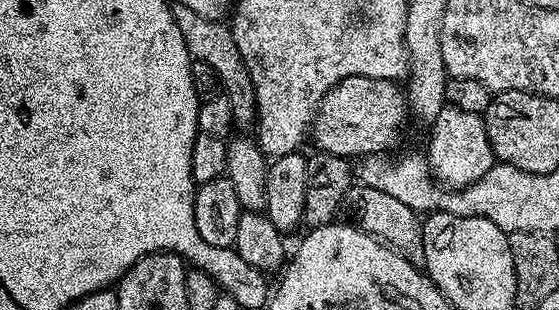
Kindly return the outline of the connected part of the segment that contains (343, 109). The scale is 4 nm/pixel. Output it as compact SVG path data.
M347 77L339 81L339 85L326 93L323 101L317 106L317 115L313 118L311 139L317 142L317 151L330 151L341 155L347 160L352 160L353 155L364 157L366 155L380 155L388 152L388 147L393 147L401 139L401 130L405 122L410 122L409 102L405 100L404 90L394 80L376 79L375 77Z

